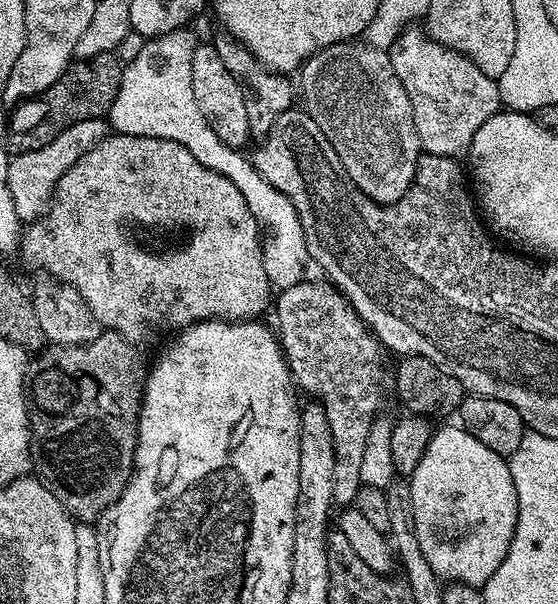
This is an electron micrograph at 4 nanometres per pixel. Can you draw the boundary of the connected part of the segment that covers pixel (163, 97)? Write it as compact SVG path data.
M189 26L174 29L173 32L148 39L141 44L143 46L133 60L124 65L117 98L111 105L107 117L108 125L116 133L123 135L171 139L189 148L189 152L193 153L194 158L203 167L225 176L235 185L237 192L245 196L249 212L253 212L265 235L261 242L263 263L272 283L284 287L292 282L304 281L308 277L309 259L301 220L293 204L260 176L245 154L221 141L194 99L192 60L199 39L191 29Z

